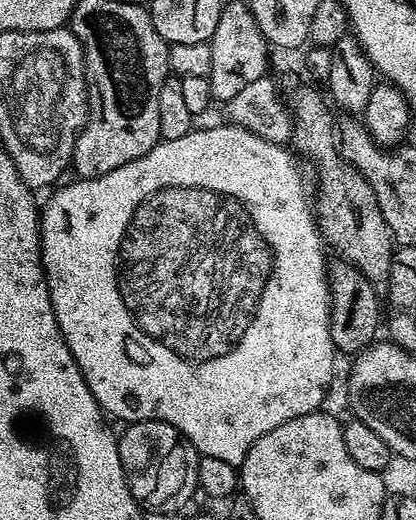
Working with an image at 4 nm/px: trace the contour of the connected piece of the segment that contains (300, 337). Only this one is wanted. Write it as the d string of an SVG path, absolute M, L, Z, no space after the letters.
M234 125L225 126L227 127L209 127L206 131L194 129L183 137L164 139L157 142L143 157L139 157L135 161L127 161L127 165L119 165L119 169L111 169L111 173L74 178L74 183L69 183L66 187L58 186L52 192L54 195L40 208L39 218L41 221L41 264L45 266L45 280L47 281L47 289L51 293L51 305L55 309L59 329L63 333L71 353L77 356L79 369L101 410L105 412L106 416L112 417L114 420L116 420L115 418L129 419L125 421L161 419L164 423L169 424L174 432L182 431L185 434L182 436L195 448L198 456L218 458L228 465L239 465L247 457L251 445L255 445L255 441L259 441L259 437L263 437L271 429L275 429L287 421L299 418L300 415L318 410L324 404L321 402L325 399L325 390L328 389L329 382L333 379L335 348L329 328L331 296L327 278L327 262L325 263L324 249L326 250L326 248L323 246L321 228L315 218L314 208L311 206L311 191L309 195L309 187L305 184L305 175L301 172L302 164L299 162L298 156L288 146L267 141L263 137L249 132L247 128Z

